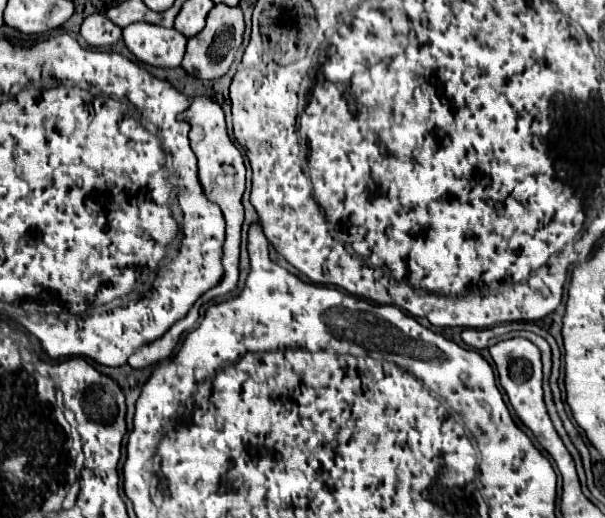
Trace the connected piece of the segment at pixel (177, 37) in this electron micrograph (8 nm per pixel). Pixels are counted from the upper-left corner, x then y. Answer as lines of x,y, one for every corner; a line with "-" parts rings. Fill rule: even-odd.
132,23
124,29
126,47
142,61
154,67
178,67
186,51
186,37
174,27
166,29
152,23

